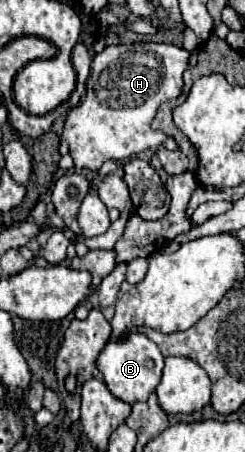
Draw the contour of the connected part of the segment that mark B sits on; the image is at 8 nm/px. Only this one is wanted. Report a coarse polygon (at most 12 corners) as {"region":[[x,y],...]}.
{"region":[[136,332],[110,340],[96,364],[122,402],[146,402],[164,356]]}

